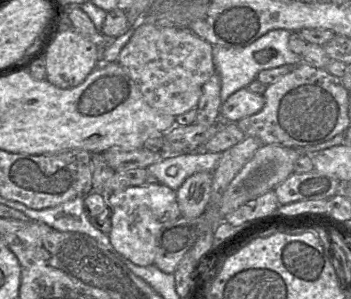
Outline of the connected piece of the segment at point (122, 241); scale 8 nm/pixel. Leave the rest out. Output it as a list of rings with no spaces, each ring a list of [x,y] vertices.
[[[160,183],[131,186],[107,195],[107,201],[112,223],[108,236],[115,250],[136,265],[154,264],[159,232],[166,223],[181,217],[176,191]]]

